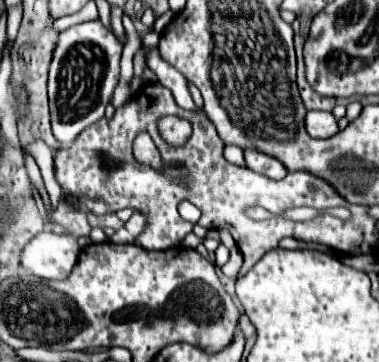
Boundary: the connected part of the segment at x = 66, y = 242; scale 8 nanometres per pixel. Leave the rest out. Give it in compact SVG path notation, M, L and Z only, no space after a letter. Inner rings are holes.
M39 233L21 253L21 265L41 279L67 279L79 261L81 247L71 235Z

